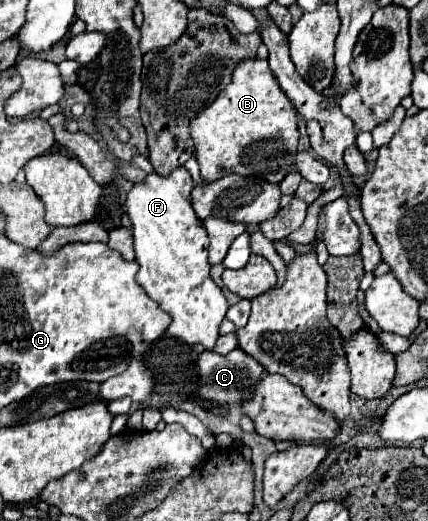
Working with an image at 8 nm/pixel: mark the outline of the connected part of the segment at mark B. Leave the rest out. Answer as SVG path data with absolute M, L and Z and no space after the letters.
M241 60L233 70L231 84L219 92L215 102L191 122L195 158L207 182L227 174L259 176L279 184L291 170L297 154L297 112L279 88L267 60Z

